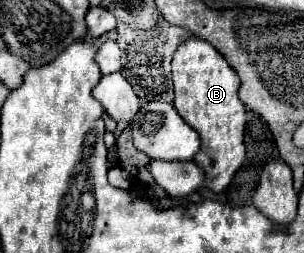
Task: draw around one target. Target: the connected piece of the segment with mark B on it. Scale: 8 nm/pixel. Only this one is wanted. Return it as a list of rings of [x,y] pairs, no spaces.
[[[191,37],[181,43],[173,55],[173,85],[175,85],[175,109],[177,113],[199,133],[201,149],[195,155],[197,167],[205,175],[205,187],[223,193],[235,171],[245,159],[245,107],[237,97],[239,79],[231,65],[203,39]]]

